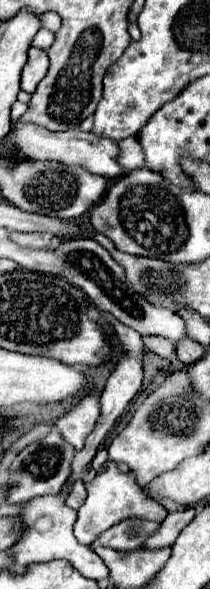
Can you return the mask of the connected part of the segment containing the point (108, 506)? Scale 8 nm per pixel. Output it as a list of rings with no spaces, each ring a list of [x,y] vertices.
[[[108,463],[106,471],[100,471],[92,481],[86,481],[84,485],[88,491],[88,499],[78,509],[78,519],[74,525],[74,535],[84,545],[94,543],[100,537],[100,533],[104,533],[108,527],[112,527],[114,523],[122,519],[142,517],[142,519],[152,519],[152,521],[164,521],[164,517],[168,515],[154,499],[150,499],[134,483],[134,477],[130,473],[120,473],[116,469],[116,463]]]

